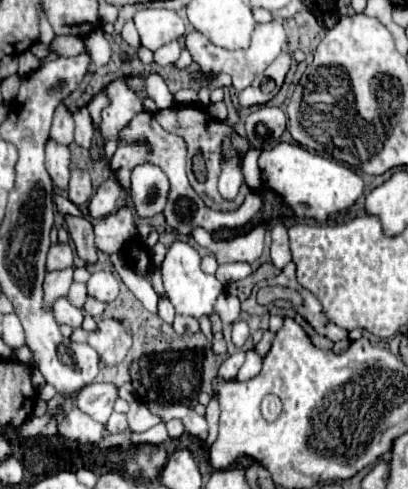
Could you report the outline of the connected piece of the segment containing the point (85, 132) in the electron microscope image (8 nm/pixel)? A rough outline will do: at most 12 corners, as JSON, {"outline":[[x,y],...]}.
{"outline":[[85,107],[73,113],[75,143],[91,147],[93,125]]}

